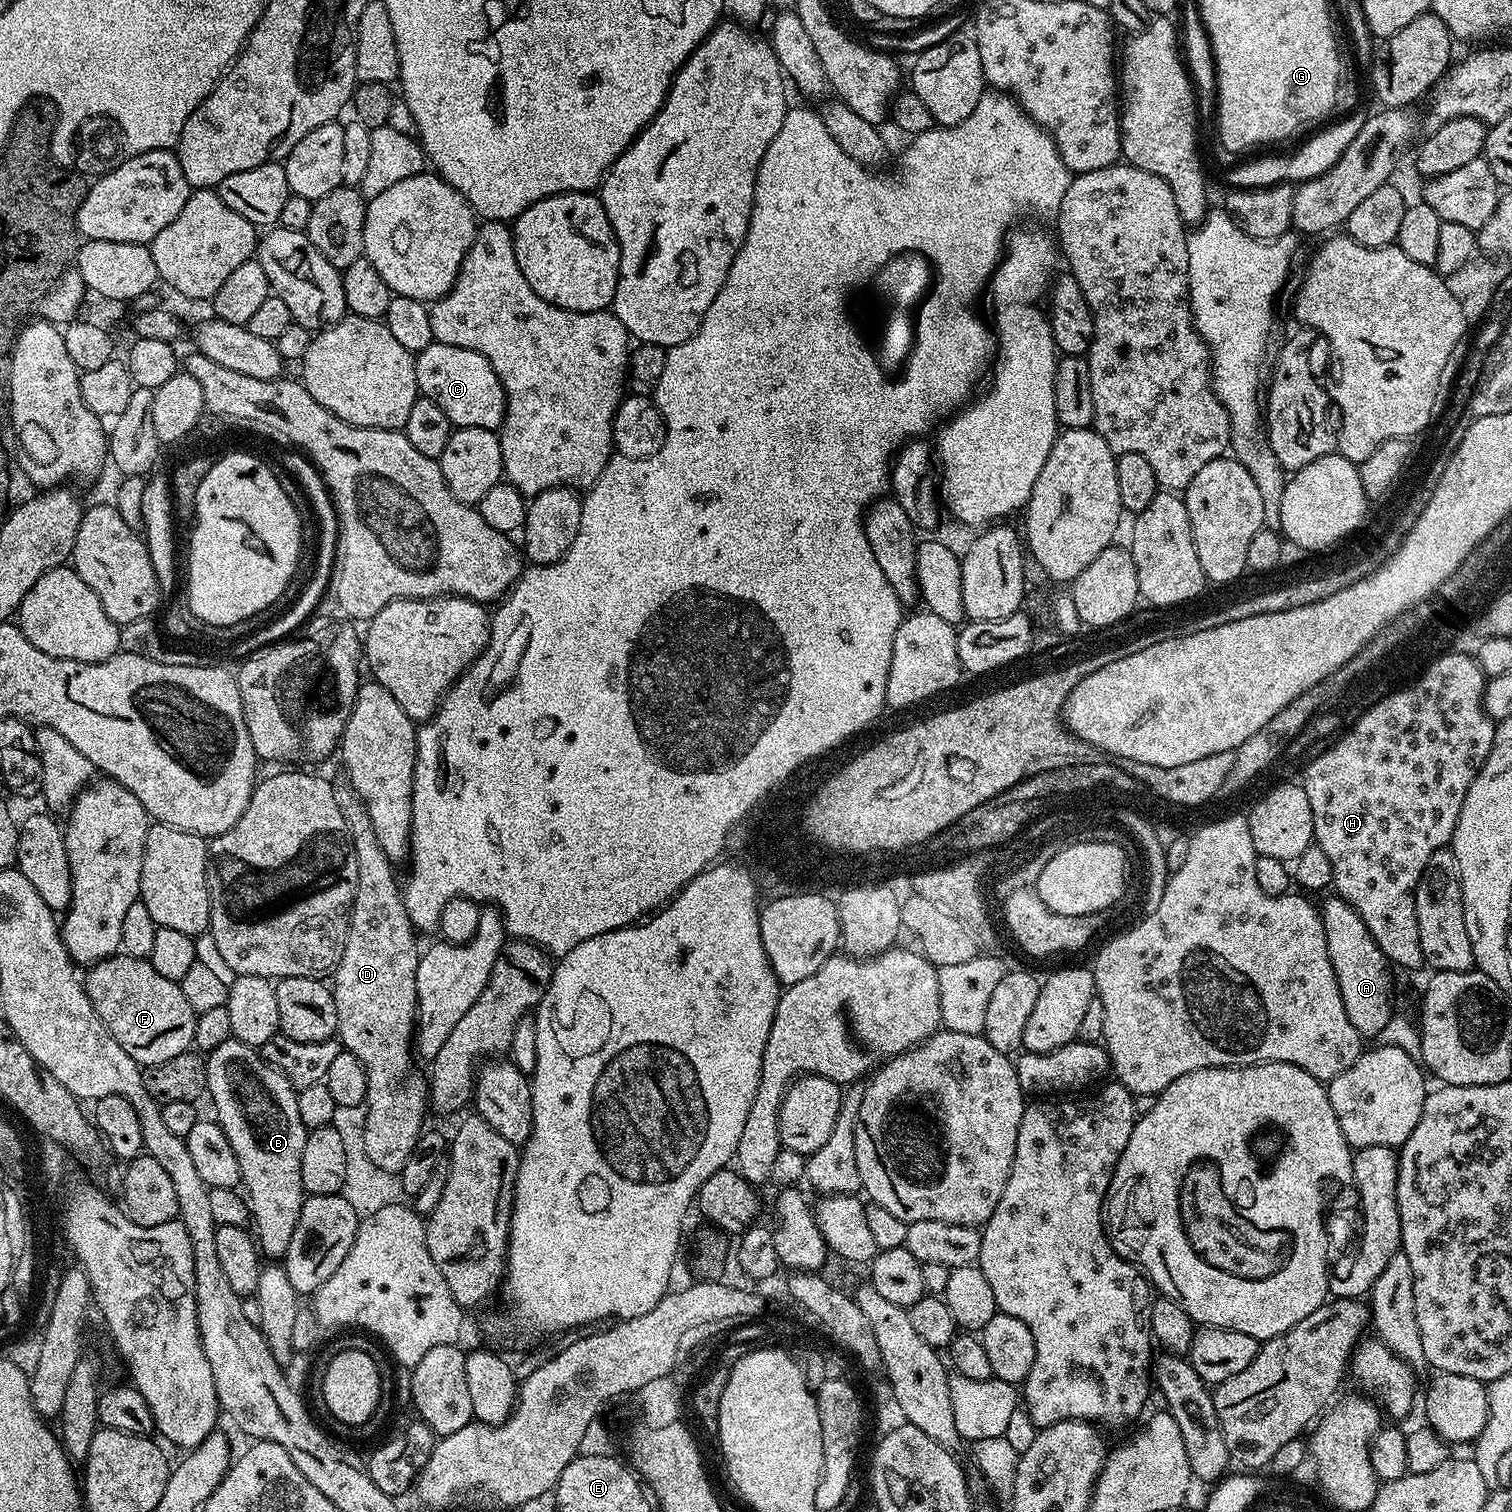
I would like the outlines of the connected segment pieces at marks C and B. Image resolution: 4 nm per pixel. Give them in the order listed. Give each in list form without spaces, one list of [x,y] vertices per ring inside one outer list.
[[[434,342],[430,346],[426,346],[426,350],[415,353],[415,357],[417,393],[430,398],[430,402],[435,402],[456,428],[496,430],[504,423],[504,387],[498,374],[494,374],[494,366],[490,366],[490,362],[486,362],[486,358],[482,358],[482,354],[478,354],[474,350],[466,350],[462,346]]]
[[[235,1038],[222,1042],[222,1046],[218,1046],[214,1051],[207,1053],[206,1063],[208,1066],[208,1087],[206,1092],[209,1097],[212,1095],[212,1108],[216,1111],[216,1113],[214,1113],[214,1119],[226,1134],[226,1138],[234,1150],[234,1158],[238,1158],[242,1188],[246,1193],[246,1199],[250,1209],[251,1231],[256,1237],[260,1252],[263,1253],[269,1261],[283,1261],[286,1250],[290,1250],[290,1237],[294,1234],[294,1226],[298,1226],[298,1214],[302,1210],[302,1206],[306,1199],[306,1193],[302,1186],[302,1149],[306,1147],[306,1138],[308,1137],[309,1129],[305,1128],[304,1123],[302,1122],[302,1114],[298,1114],[297,1089],[293,1088],[292,1083],[290,1083],[287,1078],[273,1066],[273,1064],[266,1063],[266,1061],[261,1058],[257,1049],[252,1048],[249,1044],[244,1044],[241,1040]]]

